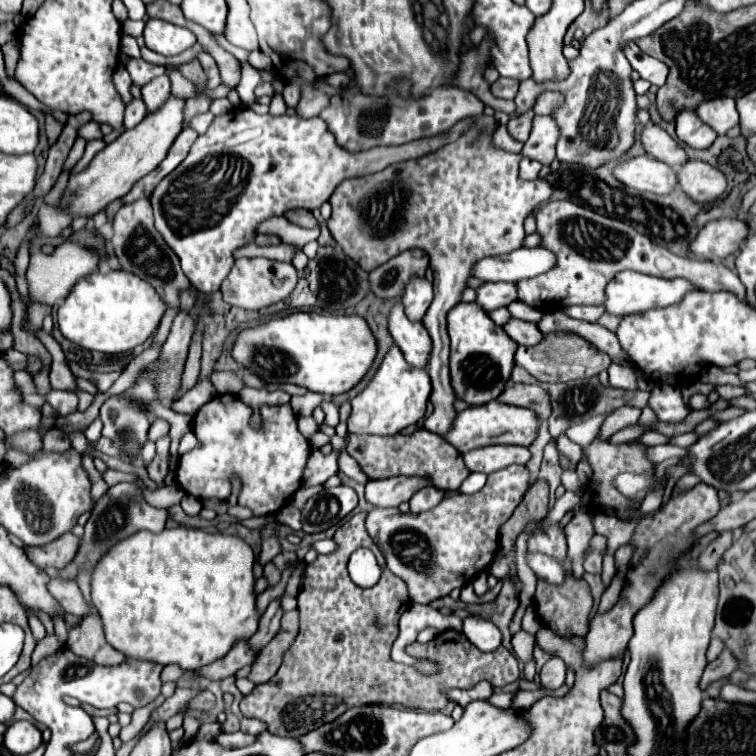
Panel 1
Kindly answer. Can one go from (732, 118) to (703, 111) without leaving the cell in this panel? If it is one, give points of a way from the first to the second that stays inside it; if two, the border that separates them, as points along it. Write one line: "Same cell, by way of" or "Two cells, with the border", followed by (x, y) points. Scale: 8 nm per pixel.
Same cell, by way of (719, 115)

